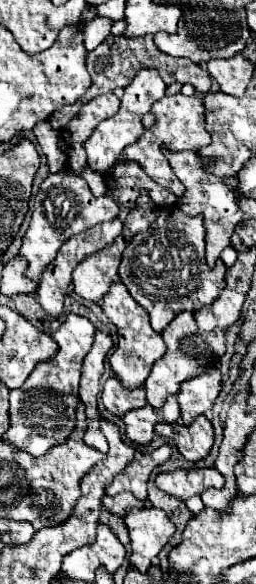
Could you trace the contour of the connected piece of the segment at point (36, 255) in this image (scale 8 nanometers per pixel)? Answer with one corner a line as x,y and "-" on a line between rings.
59,171
55,175
49,175
41,183
39,193
35,195
33,217
31,217
29,229
27,229
27,233
23,237
23,245
21,245
21,257
25,257
29,263
27,275
33,281
39,281
43,271
51,265
57,251
61,249
61,245
67,239
91,229
93,225
117,219
117,215
119,215
119,205
113,201
113,197
109,197
109,195
99,197
99,199
93,197
87,181
81,179
79,175
75,175
71,171

